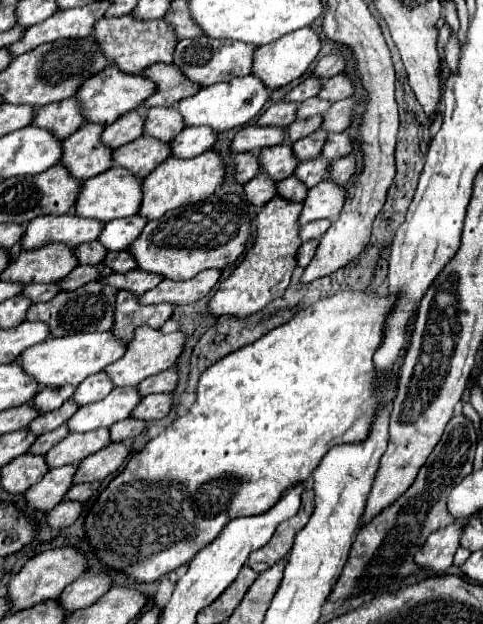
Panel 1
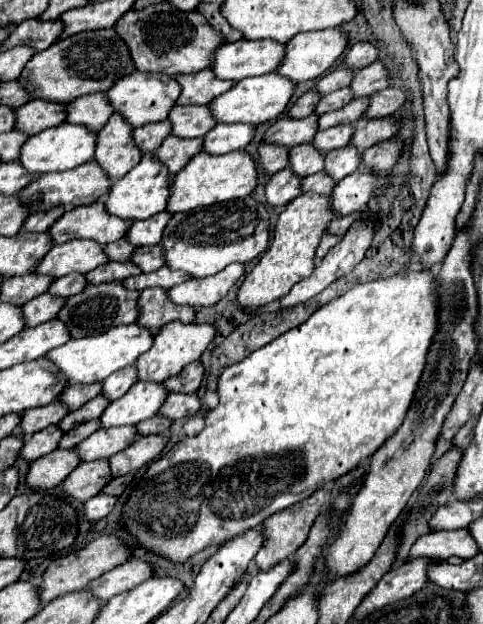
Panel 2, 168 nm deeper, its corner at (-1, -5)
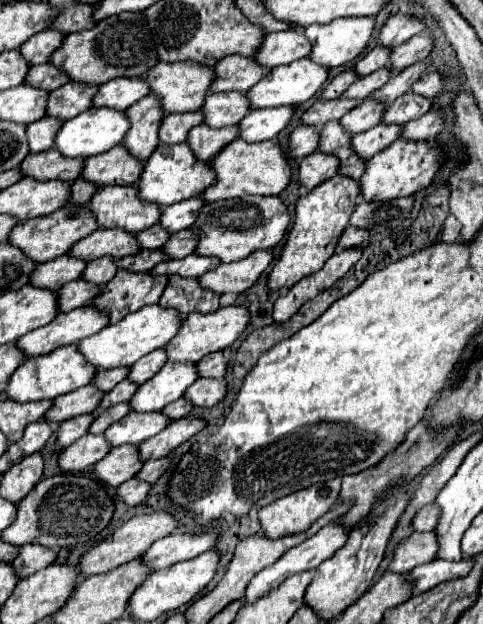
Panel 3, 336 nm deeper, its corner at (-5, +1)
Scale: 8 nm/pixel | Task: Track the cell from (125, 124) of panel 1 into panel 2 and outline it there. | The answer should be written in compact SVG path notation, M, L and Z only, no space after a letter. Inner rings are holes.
M168 120L156 124L144 124L134 130L134 140L142 152L154 152L162 146L164 138L172 132L172 124Z

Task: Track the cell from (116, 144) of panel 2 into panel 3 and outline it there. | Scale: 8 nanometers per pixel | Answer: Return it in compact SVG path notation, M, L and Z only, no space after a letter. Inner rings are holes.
M144 96L140 102L132 104L126 110L126 116L130 128L122 144L134 158L140 158L140 162L148 160L148 156L158 146L158 126L164 116L164 112L160 112L156 96Z

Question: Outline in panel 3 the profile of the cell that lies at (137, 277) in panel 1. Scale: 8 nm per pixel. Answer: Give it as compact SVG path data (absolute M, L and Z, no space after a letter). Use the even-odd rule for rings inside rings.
M190 254L182 260L166 260L166 262L160 262L154 270L156 274L164 274L164 276L170 276L170 274L178 274L182 278L198 278L202 276L204 272L216 268L216 260L208 260L208 258L202 258L202 256L196 256L196 254Z

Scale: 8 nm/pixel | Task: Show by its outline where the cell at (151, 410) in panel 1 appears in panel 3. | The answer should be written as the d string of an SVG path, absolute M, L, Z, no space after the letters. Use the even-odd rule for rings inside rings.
M198 378L192 386L186 388L184 398L192 402L194 406L214 406L218 404L226 394L226 384L224 380L214 380L214 378Z

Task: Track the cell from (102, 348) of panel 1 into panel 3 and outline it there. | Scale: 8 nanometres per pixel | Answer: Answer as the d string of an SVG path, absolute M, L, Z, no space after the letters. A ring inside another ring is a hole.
M154 304L154 306L144 306L138 312L124 316L120 322L110 324L108 328L102 328L100 332L78 340L76 348L94 368L104 368L104 370L122 368L122 366L132 366L144 354L168 344L168 340L178 332L178 328L180 328L180 318L176 316L176 312L170 312Z

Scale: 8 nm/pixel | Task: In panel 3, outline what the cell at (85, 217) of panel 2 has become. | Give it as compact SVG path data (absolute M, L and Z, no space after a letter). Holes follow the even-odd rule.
M134 186L100 188L88 202L98 228L122 228L126 232L142 232L156 224L160 208L156 204L140 204Z

